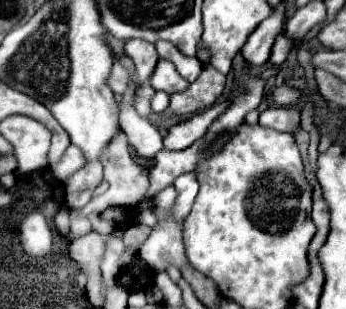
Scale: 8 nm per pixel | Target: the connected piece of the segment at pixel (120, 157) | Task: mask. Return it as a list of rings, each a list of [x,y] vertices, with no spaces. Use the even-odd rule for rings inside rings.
[[[118,133],[110,143],[110,149],[106,149],[104,179],[110,189],[82,207],[80,213],[84,214],[80,215],[88,216],[92,211],[102,213],[110,205],[138,205],[148,193],[150,171],[132,161],[124,133]]]

